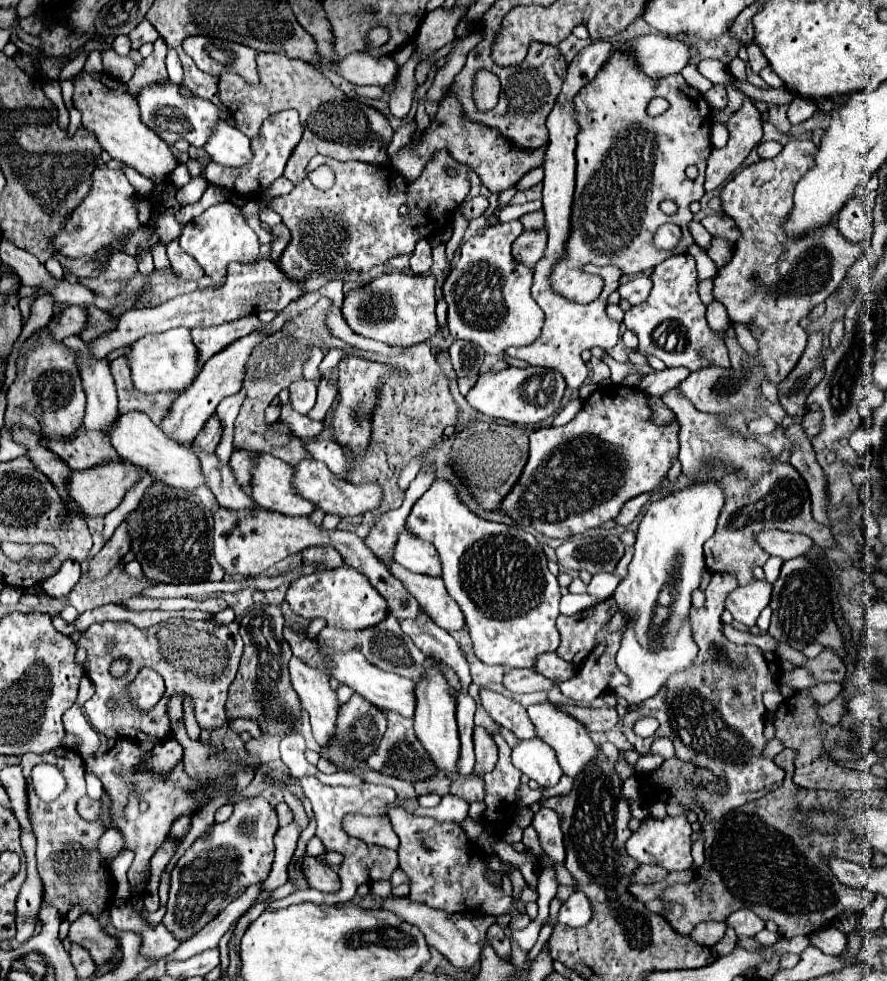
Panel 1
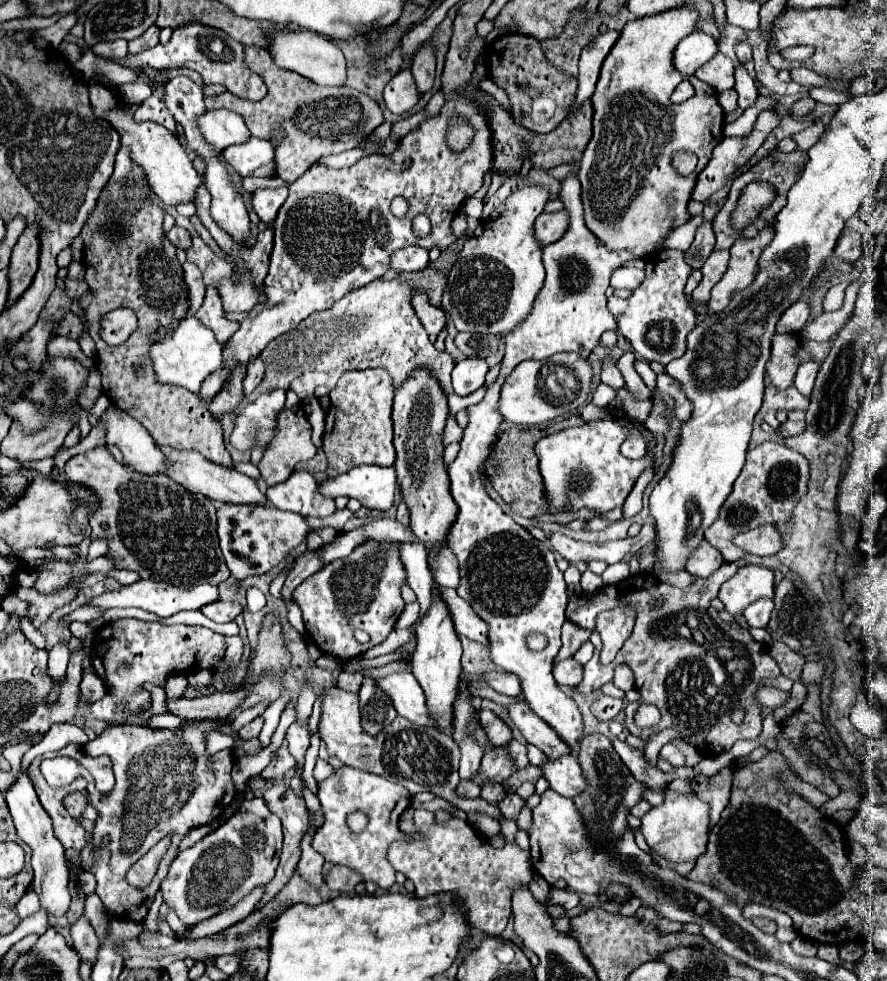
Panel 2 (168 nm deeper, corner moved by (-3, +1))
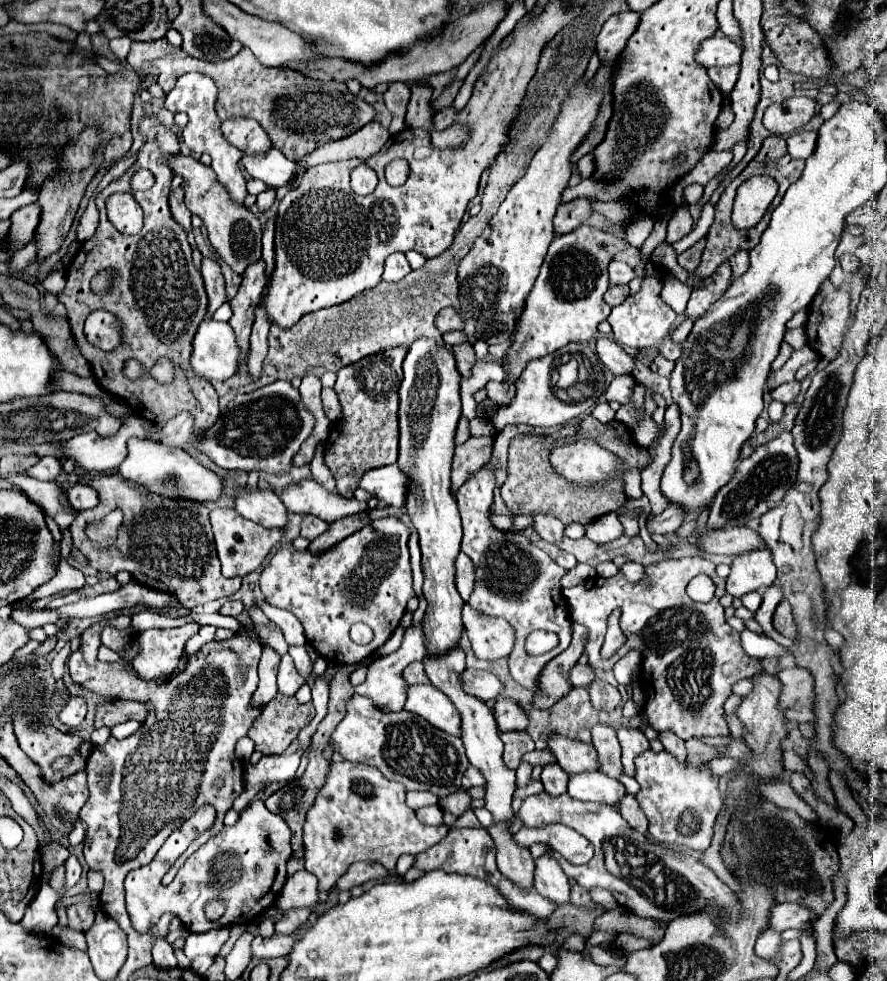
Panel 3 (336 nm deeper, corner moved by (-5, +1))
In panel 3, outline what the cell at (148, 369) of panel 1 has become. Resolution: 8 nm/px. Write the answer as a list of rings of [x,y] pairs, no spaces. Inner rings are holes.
[[[205,319],[199,325],[191,367],[207,381],[225,381],[239,371],[239,345],[229,323]]]

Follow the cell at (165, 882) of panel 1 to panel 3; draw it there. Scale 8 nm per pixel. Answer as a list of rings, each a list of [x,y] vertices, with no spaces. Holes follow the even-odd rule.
[[[231,927],[207,931],[207,933],[191,933],[187,937],[187,943],[185,943],[185,949],[183,949],[185,955],[189,959],[193,959],[197,955],[211,955],[211,957],[215,957],[219,953],[221,945],[227,941],[229,929]]]

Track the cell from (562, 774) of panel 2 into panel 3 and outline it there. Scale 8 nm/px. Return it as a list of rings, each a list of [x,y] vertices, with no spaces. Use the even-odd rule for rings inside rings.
[[[599,771],[571,775],[567,793],[579,801],[593,801],[593,803],[603,803],[613,807],[617,807],[621,799],[627,795],[625,787],[617,779],[607,777],[605,773]]]

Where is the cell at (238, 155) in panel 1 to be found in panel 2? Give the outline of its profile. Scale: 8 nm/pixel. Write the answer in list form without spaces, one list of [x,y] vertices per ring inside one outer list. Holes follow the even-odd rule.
[[[251,137],[245,145],[231,145],[221,155],[241,177],[269,177],[275,173],[275,149],[265,139]]]

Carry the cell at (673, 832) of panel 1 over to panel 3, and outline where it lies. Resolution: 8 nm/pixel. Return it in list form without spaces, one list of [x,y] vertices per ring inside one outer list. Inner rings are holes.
[[[643,751],[641,755],[635,757],[635,781],[639,783],[639,791],[635,793],[635,799],[649,819],[649,835],[657,843],[667,843],[667,845],[685,845],[685,849],[693,851],[705,851],[711,845],[713,839],[713,825],[717,821],[717,815],[723,809],[723,797],[719,793],[719,777],[713,777],[709,771],[707,763],[701,765],[691,765],[689,761],[679,763],[671,753],[659,751],[653,753]]]

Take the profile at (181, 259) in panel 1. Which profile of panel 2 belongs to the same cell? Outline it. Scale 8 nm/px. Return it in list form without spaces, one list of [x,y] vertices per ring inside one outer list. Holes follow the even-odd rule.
[[[173,227],[169,233],[167,233],[167,239],[171,239],[171,243],[183,251],[187,251],[191,247],[191,237],[189,233],[183,229],[183,227]]]

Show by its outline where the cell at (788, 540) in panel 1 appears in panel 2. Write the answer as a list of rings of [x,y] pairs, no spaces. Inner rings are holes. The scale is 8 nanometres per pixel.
[[[761,525],[735,537],[735,545],[755,555],[777,555],[783,549],[783,537],[773,525]]]

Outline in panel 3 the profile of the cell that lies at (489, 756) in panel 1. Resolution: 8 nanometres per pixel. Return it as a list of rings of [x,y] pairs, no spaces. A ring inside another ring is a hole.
[[[497,699],[493,707],[493,715],[499,731],[523,731],[527,729],[527,713],[515,699]]]

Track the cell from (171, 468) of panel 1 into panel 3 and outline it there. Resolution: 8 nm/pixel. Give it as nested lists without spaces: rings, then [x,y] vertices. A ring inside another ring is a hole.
[[[247,487],[235,499],[235,509],[249,521],[255,521],[267,529],[285,529],[289,513],[283,501],[273,491],[249,491]]]

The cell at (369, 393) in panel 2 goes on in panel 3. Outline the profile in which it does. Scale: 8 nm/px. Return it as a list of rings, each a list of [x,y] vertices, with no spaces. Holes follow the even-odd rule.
[[[399,345],[385,349],[385,353],[363,357],[355,365],[347,365],[337,373],[335,391],[343,405],[343,419],[333,423],[331,435],[325,441],[325,465],[337,483],[337,493],[343,497],[353,497],[357,489],[357,477],[361,477],[361,473],[397,461],[399,385],[403,377],[401,363],[405,355],[405,345]]]

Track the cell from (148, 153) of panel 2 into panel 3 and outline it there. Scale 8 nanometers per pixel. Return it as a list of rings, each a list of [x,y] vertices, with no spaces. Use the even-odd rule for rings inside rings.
[[[175,155],[169,159],[169,165],[173,173],[183,177],[183,189],[185,189],[185,205],[191,213],[199,215],[205,221],[205,227],[209,231],[209,241],[215,247],[215,251],[223,257],[223,261],[237,273],[245,273],[245,269],[261,259],[261,223],[255,213],[251,213],[245,205],[237,205],[229,199],[229,193],[225,193],[225,187],[217,181],[211,167],[203,165],[201,161],[189,157],[189,155]]]

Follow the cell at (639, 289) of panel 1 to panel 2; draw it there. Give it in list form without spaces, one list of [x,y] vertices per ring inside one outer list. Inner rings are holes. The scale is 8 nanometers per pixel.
[[[619,267],[613,277],[611,277],[611,285],[613,289],[637,289],[643,283],[645,271],[637,269],[637,267]]]

